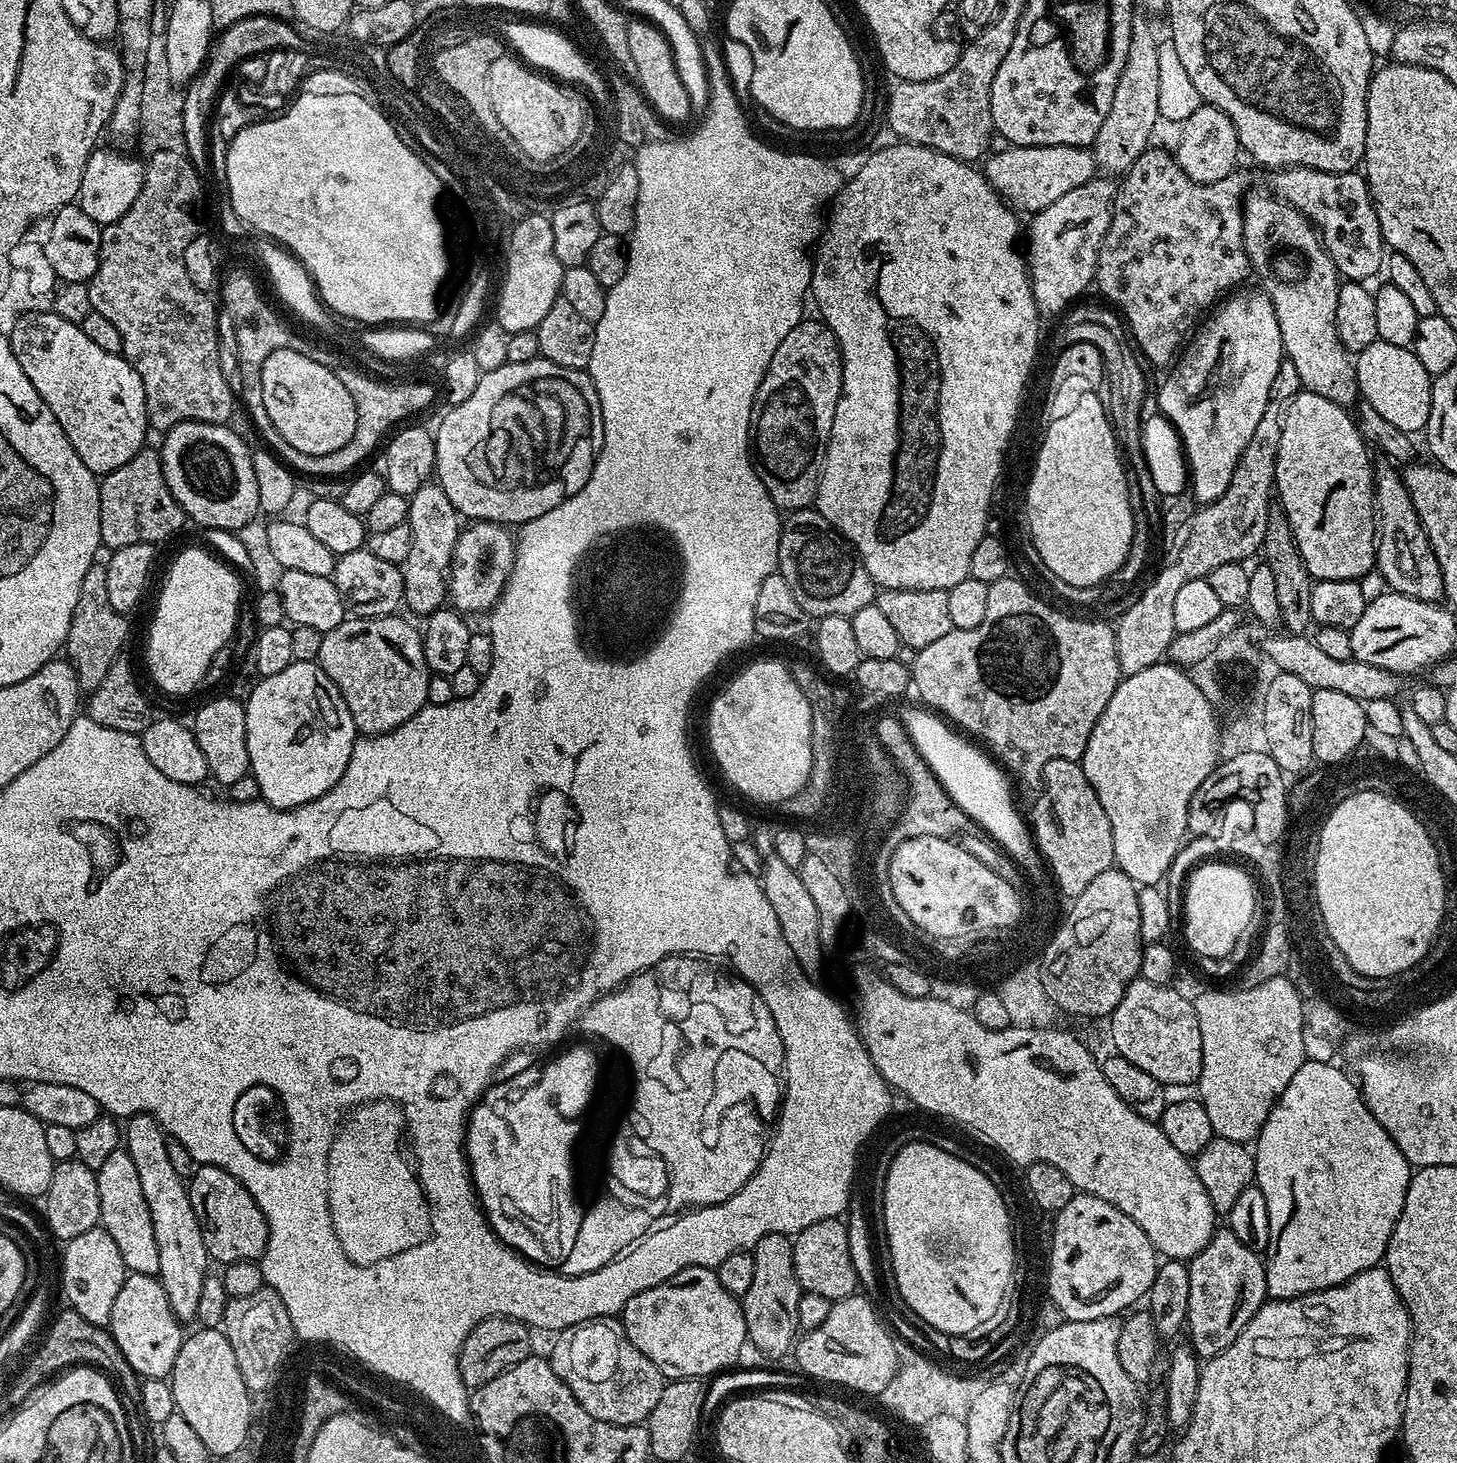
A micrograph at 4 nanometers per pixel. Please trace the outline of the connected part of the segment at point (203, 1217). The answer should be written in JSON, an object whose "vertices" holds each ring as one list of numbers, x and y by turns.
{"vertices":[[199,1165,187,1181,190,1194,190,1206,194,1206,194,1214,198,1214,198,1226,202,1226,202,1238,206,1242,209,1261,217,1265,259,1261,266,1250,268,1241,268,1223,258,1210,258,1202,250,1198,250,1190,234,1178,234,1174,226,1174,218,1166]]}

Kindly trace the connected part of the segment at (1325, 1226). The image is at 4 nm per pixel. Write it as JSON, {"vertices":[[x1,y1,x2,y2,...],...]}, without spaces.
{"vertices":[[1305,1059,1302,1066,1298,1066,1298,1074,1290,1078,1286,1090,1282,1090,1279,1100,1270,1110,1266,1122,1261,1126,1260,1133,1254,1141,1254,1155,1256,1157,1255,1187,1262,1190,1266,1198,1266,1210,1270,1214,1270,1242,1266,1259,1264,1260,1264,1273,1268,1296,1274,1300,1292,1300,1295,1296,1305,1296,1311,1292,1321,1292,1339,1284,1345,1284,1350,1278,1362,1274,1366,1270,1377,1267,1383,1261,1384,1251,1388,1249,1390,1234,1398,1222,1404,1209,1408,1187,1412,1181,1413,1165,1398,1150,1394,1138,1386,1134,1386,1130,1374,1118,1374,1114,1366,1106,1364,1097,1360,1095,1357,1081,1348,1076,1342,1069,1336,1068,1335,1063,1318,1062]]}

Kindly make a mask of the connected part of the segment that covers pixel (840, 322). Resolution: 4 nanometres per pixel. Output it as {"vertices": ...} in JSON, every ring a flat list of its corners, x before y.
{"vertices":[[891,143,870,153,864,165,849,180,847,177,843,181,840,191,831,201,832,213,828,220,826,216,814,249,810,296,820,307,819,319,827,324,840,344,844,367,824,465,816,484,814,507,855,548,870,578,881,589,947,590,958,586,958,582,970,575,974,546,978,546,986,534,987,528,984,527,988,524,988,510,993,505,988,492,1016,409,1016,364,1022,366,1022,348,1026,348,1026,340,1042,342,1042,314,1036,309,1025,257,1021,249,1020,252,1016,249,1016,239,1022,236,1022,224,1016,221,1017,213,1000,193,995,192,983,171,969,161,926,146]]}

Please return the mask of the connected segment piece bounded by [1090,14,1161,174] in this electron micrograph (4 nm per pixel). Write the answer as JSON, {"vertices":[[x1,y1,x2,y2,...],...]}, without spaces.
{"vertices":[[1144,14,1133,15,1130,30,1130,50,1126,58,1126,66,1122,66,1122,74,1118,78,1118,86,1114,86,1114,102,1110,102,1110,111,1098,129,1090,145,1097,169,1104,174,1117,172,1123,174,1128,167,1153,143,1152,131,1160,120,1158,110,1158,50,1161,41,1156,40,1156,32,1152,29,1149,17]]}

